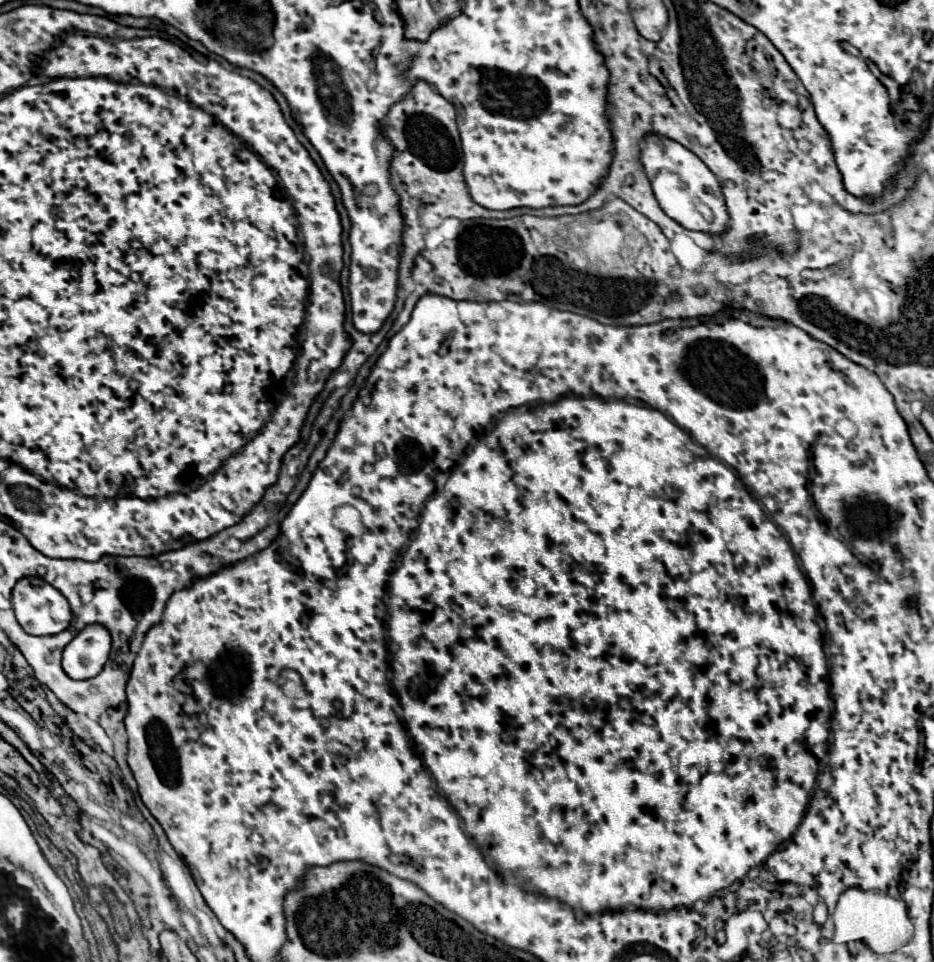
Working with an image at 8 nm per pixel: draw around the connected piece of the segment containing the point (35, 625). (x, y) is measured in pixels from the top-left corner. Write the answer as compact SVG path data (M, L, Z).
M22 578L14 590L12 590L12 608L16 612L16 618L20 622L20 626L34 636L50 636L50 634L58 634L64 632L70 626L72 620L72 612L70 612L70 604L68 600L50 584L46 584L40 578Z

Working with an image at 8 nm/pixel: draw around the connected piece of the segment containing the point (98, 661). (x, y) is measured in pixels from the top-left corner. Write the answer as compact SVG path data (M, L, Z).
M92 624L86 626L64 648L62 668L72 680L94 678L110 654L110 634L106 628Z

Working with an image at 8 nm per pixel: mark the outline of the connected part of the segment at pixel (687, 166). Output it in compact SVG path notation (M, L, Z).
M648 136L642 144L642 164L652 182L652 190L656 200L660 202L660 208L682 228L706 232L712 236L720 236L728 230L730 214L724 204L722 186L696 154L692 154L678 142Z

